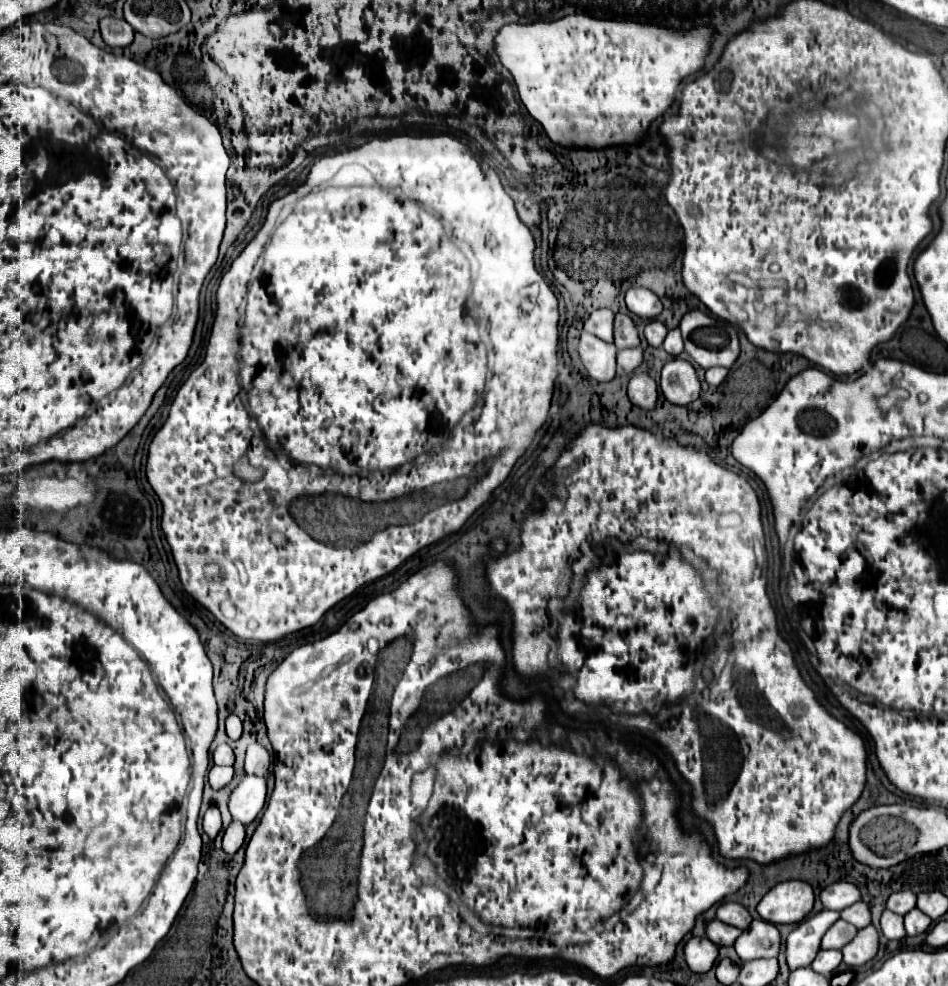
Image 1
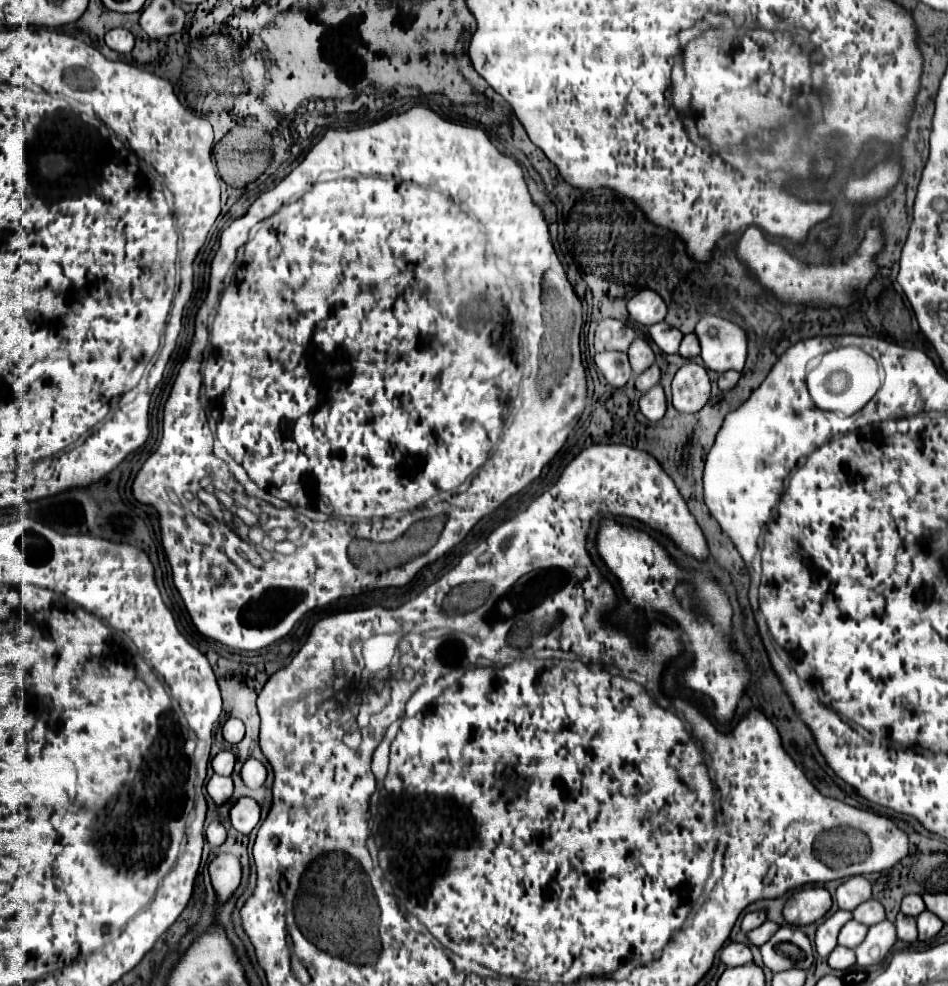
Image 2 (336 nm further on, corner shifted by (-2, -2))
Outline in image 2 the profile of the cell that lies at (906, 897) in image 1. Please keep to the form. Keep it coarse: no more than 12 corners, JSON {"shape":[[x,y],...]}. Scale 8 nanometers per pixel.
{"shape":[[909,894],[901,902],[901,912],[919,916],[925,904],[919,894]]}

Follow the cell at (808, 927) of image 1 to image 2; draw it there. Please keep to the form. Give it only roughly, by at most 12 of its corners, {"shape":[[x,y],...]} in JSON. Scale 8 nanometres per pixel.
{"shape":[[837,910],[815,932],[815,950],[827,958],[851,912]]}

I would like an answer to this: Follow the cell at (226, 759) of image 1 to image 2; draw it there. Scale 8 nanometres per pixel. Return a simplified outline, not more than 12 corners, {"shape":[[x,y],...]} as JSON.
{"shape":[[229,750],[219,752],[211,766],[221,776],[231,776],[235,756]]}

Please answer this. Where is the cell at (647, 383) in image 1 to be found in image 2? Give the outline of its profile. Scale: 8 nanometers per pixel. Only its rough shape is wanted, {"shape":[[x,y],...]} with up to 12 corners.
{"shape":[[661,386],[647,390],[639,408],[645,418],[657,422],[665,414]]}

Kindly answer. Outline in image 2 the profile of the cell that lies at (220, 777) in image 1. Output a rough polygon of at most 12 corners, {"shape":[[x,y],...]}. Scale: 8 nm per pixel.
{"shape":[[213,774],[207,792],[213,802],[223,804],[233,794],[229,776]]}

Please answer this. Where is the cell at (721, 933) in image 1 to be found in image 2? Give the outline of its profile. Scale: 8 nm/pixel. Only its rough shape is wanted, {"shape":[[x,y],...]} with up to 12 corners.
{"shape":[[767,920],[763,926],[747,932],[751,944],[763,944],[775,934],[775,922]]}

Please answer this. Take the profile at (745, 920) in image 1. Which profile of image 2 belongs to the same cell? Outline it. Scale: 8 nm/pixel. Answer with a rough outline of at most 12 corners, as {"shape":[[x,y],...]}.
{"shape":[[749,912],[741,920],[741,930],[761,926],[765,922],[763,912]]}

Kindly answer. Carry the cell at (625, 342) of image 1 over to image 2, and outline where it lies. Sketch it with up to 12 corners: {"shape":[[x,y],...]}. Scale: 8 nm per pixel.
{"shape":[[635,336],[627,354],[635,376],[653,364],[651,346]]}

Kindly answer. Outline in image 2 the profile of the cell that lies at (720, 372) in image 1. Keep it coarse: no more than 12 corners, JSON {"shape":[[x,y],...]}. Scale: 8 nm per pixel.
{"shape":[[723,372],[719,376],[719,390],[731,390],[739,372]]}

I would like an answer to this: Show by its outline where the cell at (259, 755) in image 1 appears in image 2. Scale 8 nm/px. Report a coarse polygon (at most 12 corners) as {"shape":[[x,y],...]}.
{"shape":[[249,758],[241,776],[249,788],[261,788],[267,776],[263,762]]}

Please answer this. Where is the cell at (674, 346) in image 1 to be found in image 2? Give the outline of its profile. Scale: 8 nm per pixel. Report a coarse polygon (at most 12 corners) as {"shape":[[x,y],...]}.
{"shape":[[695,334],[681,340],[679,354],[687,360],[699,356],[699,342]]}

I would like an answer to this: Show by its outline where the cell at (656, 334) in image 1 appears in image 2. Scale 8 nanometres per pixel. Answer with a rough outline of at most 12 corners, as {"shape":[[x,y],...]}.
{"shape":[[667,322],[653,324],[649,336],[665,354],[677,354],[683,334]]}

